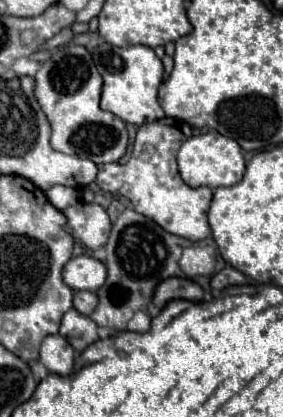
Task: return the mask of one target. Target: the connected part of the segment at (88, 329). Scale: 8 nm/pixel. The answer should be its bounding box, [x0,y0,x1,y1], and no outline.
[60,307,98,351]

